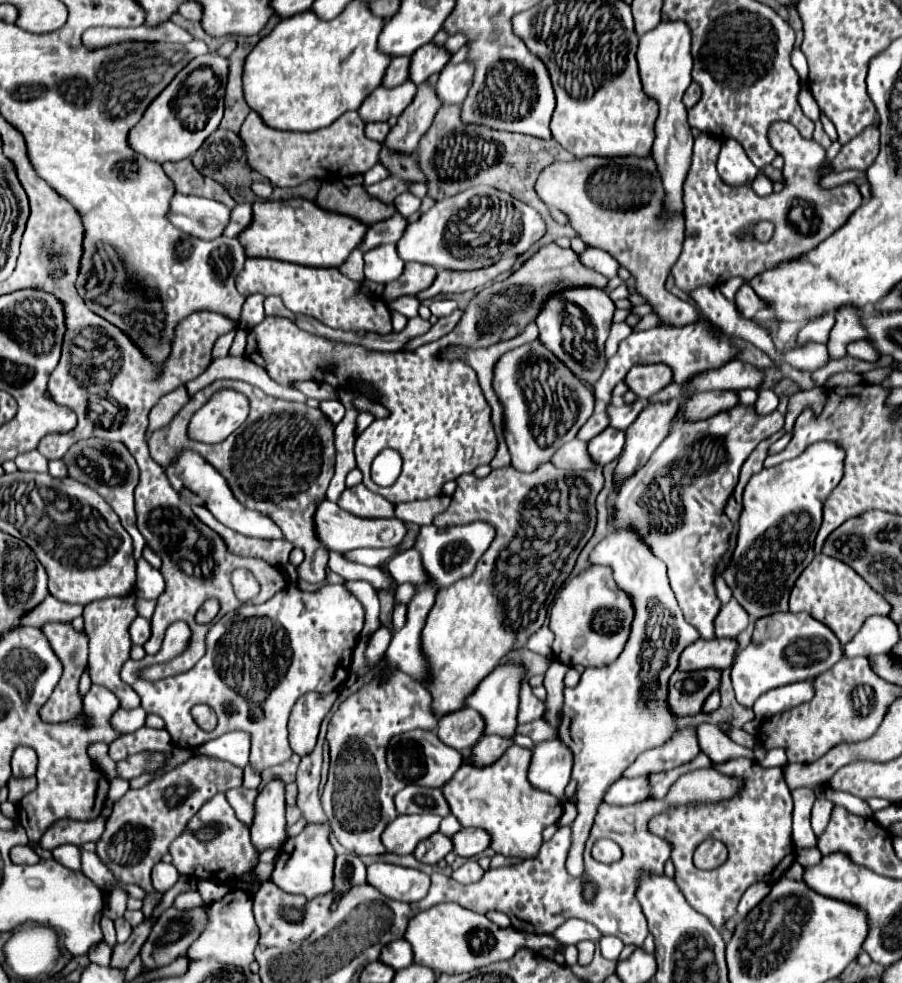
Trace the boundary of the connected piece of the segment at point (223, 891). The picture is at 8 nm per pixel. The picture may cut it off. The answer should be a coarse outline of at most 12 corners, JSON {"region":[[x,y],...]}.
{"region":[[197,880],[197,890],[207,905],[231,891],[229,886]]}

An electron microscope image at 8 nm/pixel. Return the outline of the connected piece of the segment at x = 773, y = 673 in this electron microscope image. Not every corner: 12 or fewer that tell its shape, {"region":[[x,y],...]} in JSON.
{"region":[[807,612],[755,622],[731,668],[737,702],[811,680],[843,658]]}

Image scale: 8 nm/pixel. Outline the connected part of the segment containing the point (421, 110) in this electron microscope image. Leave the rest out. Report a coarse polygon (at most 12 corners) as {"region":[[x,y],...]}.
{"region":[[429,82],[419,84],[383,144],[413,152],[429,130],[441,100]]}

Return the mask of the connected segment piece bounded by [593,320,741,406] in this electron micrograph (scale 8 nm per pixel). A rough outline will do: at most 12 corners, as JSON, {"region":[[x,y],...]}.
{"region":[[709,320],[633,332],[609,358],[595,400],[609,406],[635,364],[667,362],[685,386],[741,348]]}

